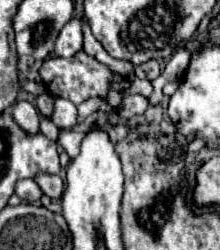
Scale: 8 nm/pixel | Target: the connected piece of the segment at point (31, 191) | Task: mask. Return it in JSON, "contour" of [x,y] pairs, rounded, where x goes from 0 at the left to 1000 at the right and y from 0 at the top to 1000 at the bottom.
{"contour":[[[91,720],[91,728],[73,736],[73,776],[82,776],[109,808],[164,808],[164,800],[182,800],[191,760],[182,760],[182,744],[173,744],[155,720]]]}

